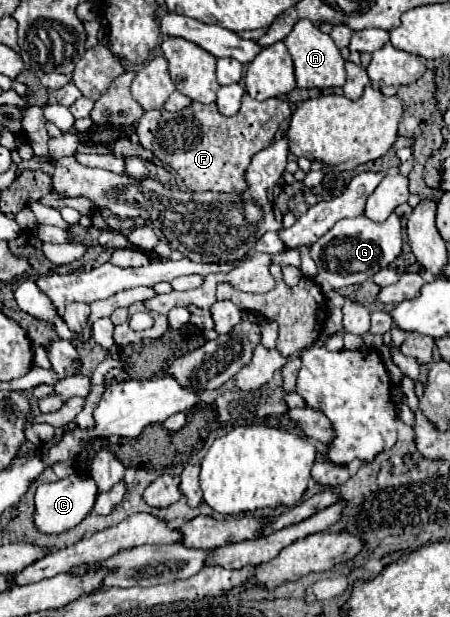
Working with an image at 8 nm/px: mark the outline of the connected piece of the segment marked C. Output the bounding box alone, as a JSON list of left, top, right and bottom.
[34,474,98,536]

